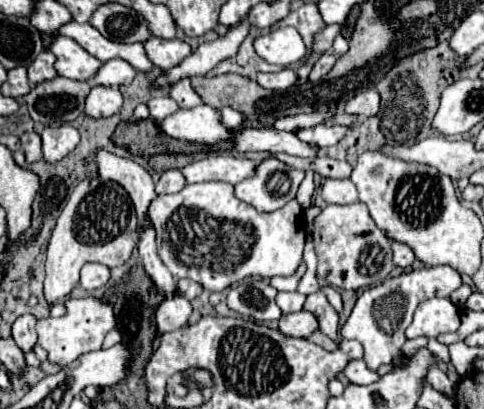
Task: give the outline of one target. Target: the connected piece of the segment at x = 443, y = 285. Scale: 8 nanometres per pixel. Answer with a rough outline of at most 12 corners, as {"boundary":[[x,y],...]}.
{"boundary":[[423,267],[369,287],[343,339],[377,369],[401,353],[417,305],[449,297],[461,275]]}

